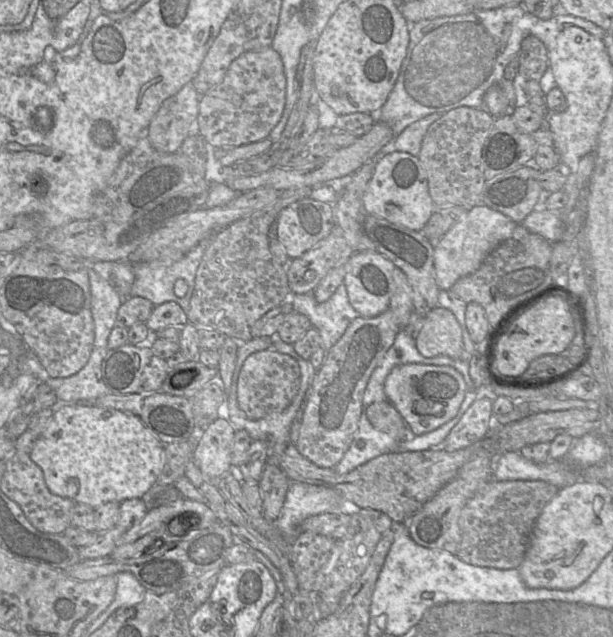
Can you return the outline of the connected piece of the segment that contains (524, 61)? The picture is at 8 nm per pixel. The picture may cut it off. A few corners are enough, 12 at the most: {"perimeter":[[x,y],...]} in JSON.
{"perimeter":[[536,36],[524,38],[518,69],[526,81],[539,81],[549,68],[548,51]]}

